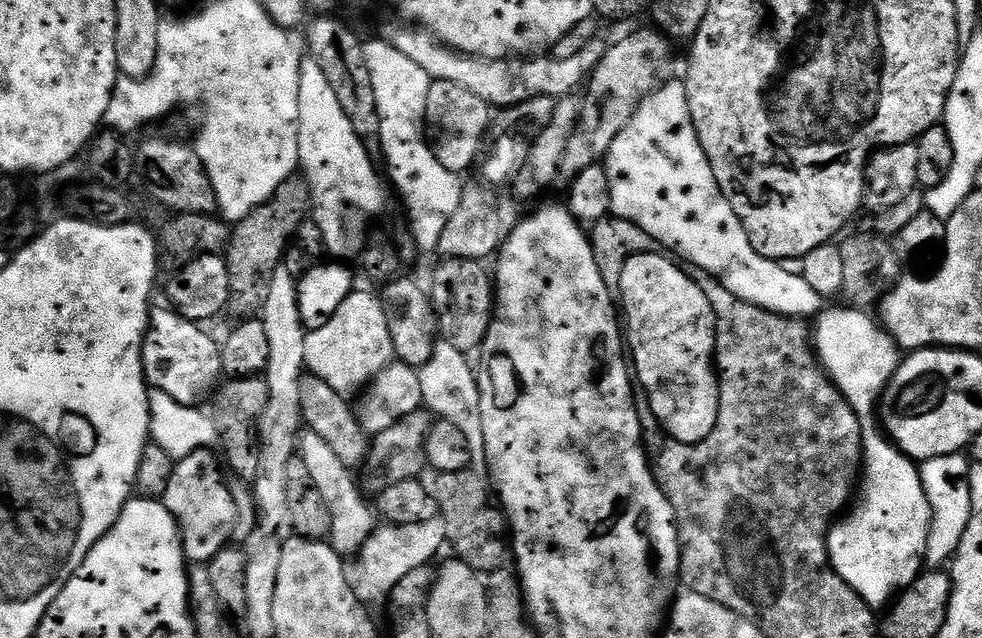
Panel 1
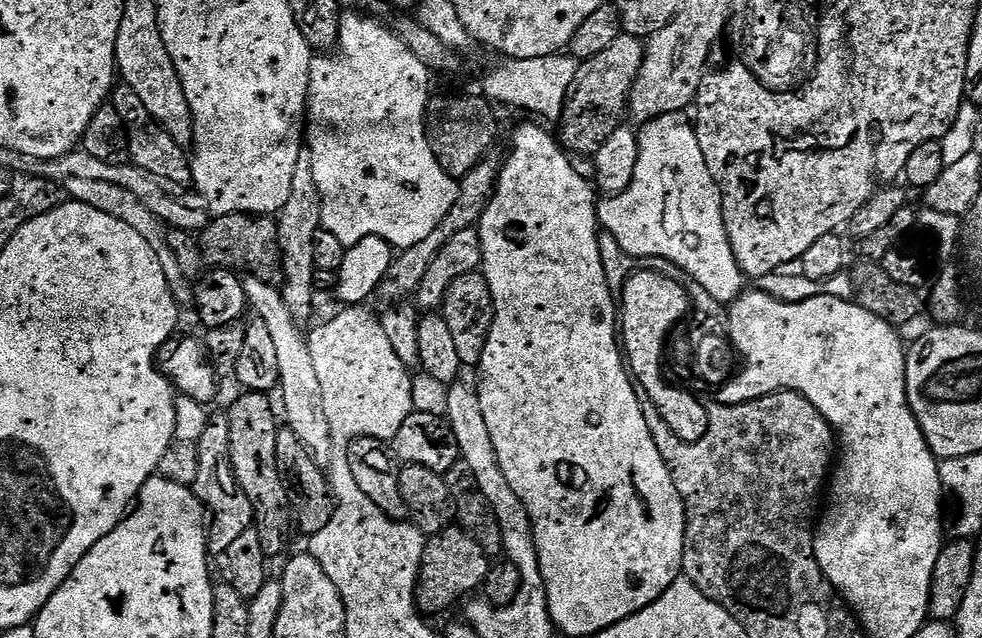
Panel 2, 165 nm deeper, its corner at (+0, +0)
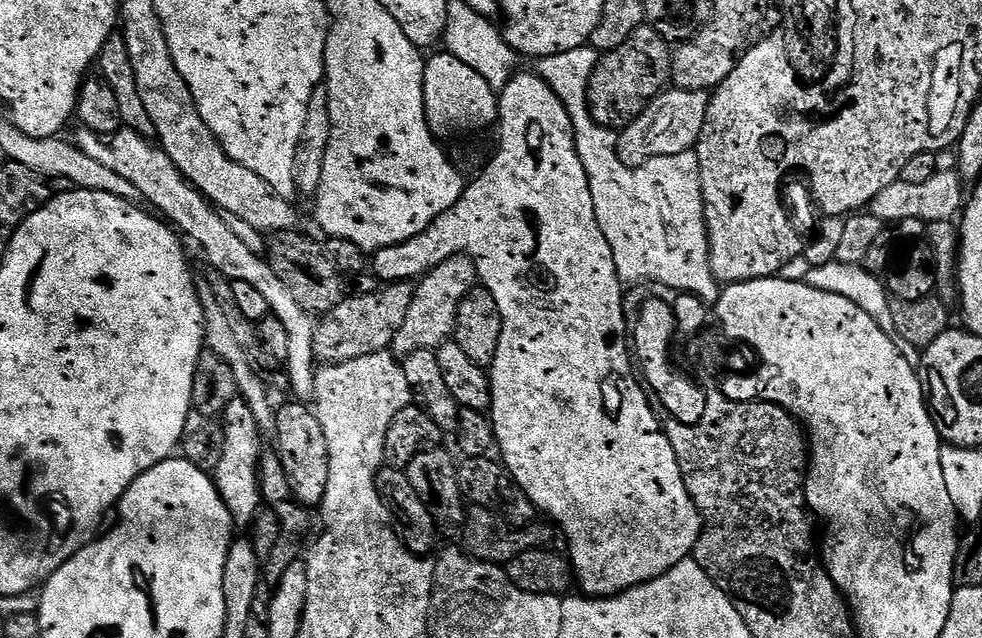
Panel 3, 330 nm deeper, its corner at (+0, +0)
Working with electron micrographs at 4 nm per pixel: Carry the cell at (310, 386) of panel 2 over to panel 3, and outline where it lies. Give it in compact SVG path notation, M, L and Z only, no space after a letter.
M126 127L121 128L115 136L111 137L110 142L105 137L85 128L80 128L77 133L74 137L76 147L90 154L90 158L95 158L101 166L107 166L108 169L122 174L126 182L138 186L138 190L142 190L145 201L167 223L179 229L189 241L192 239L204 251L209 264L207 267L211 271L220 272L230 281L250 282L250 286L254 286L254 290L258 290L266 298L269 313L276 316L278 322L282 322L282 326L286 326L286 338L290 342L290 354L286 367L288 367L288 380L292 383L292 392L296 395L293 397L300 402L311 401L318 367L314 352L316 320L313 313L302 310L302 306L298 306L297 300L290 295L286 282L282 282L282 278L274 274L267 259L254 254L254 250L250 250L232 233L230 226L222 222L220 212L213 208L212 203L190 181L184 178L178 166L170 162L164 149L153 143L149 137L140 136Z

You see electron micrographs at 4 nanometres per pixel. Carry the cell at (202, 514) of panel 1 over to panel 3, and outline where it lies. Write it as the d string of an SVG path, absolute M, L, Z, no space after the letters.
M241 398L230 402L230 406L226 406L222 417L222 427L224 445L222 446L222 458L218 461L214 473L216 489L222 502L226 502L226 510L230 510L233 525L248 526L262 511L260 495L260 457L262 455L260 439L262 439L262 433L253 411Z

